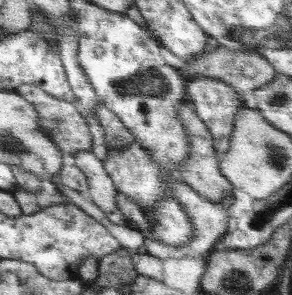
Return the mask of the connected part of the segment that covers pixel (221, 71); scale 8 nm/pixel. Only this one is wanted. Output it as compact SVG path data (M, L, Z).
M222 45L217 48L208 46L204 53L194 57L191 61L185 61L185 65L178 70L184 78L199 77L199 75L217 78L232 87L235 86L235 89L239 89L239 91L255 91L255 89L265 87L276 76L276 71L262 55L254 51L233 51Z

